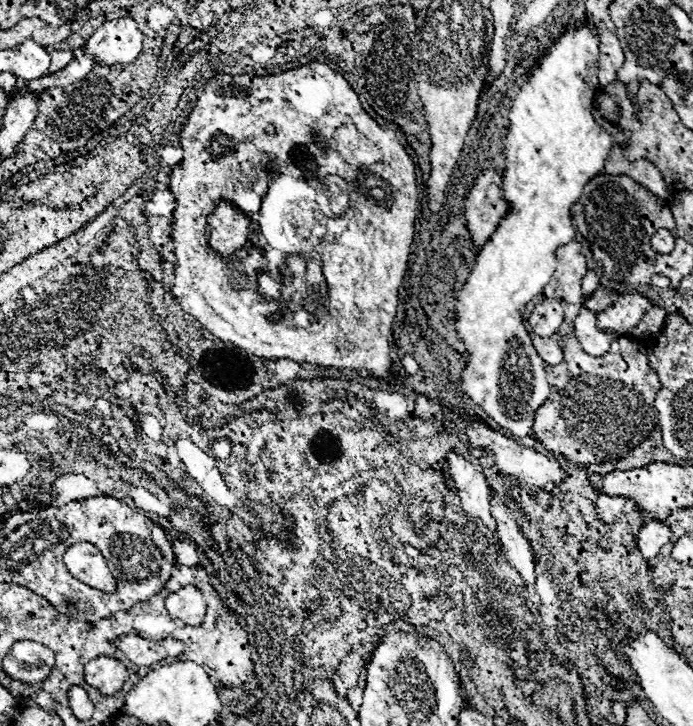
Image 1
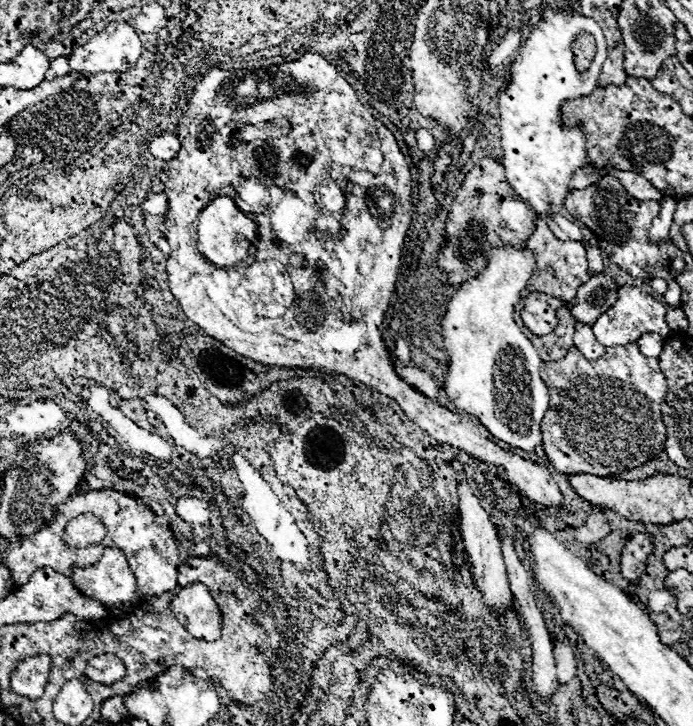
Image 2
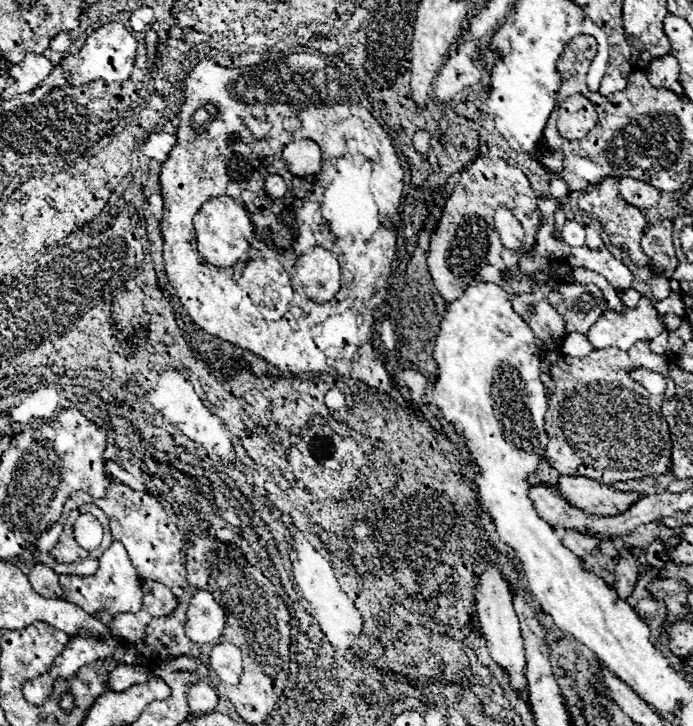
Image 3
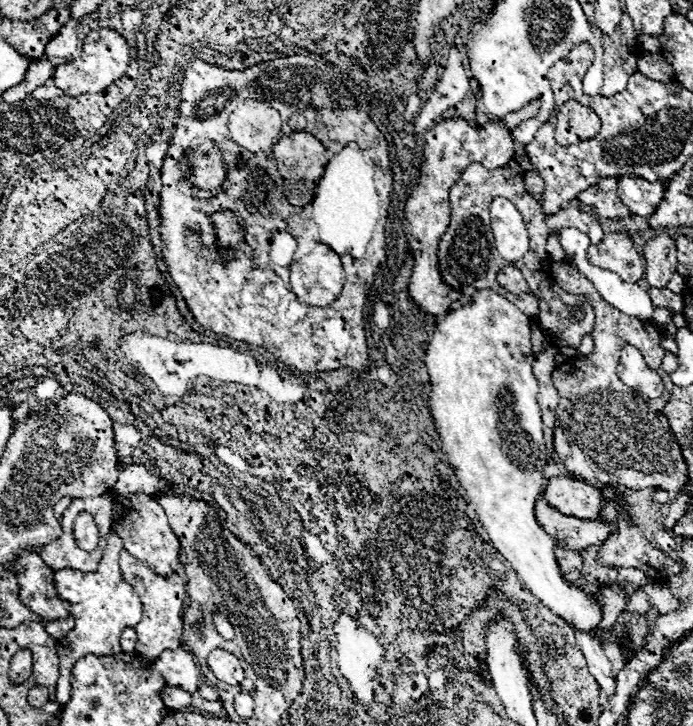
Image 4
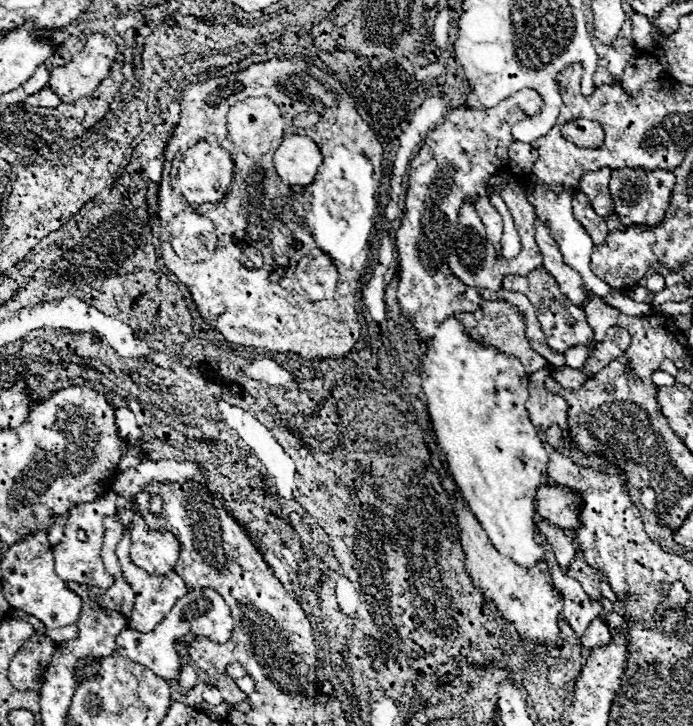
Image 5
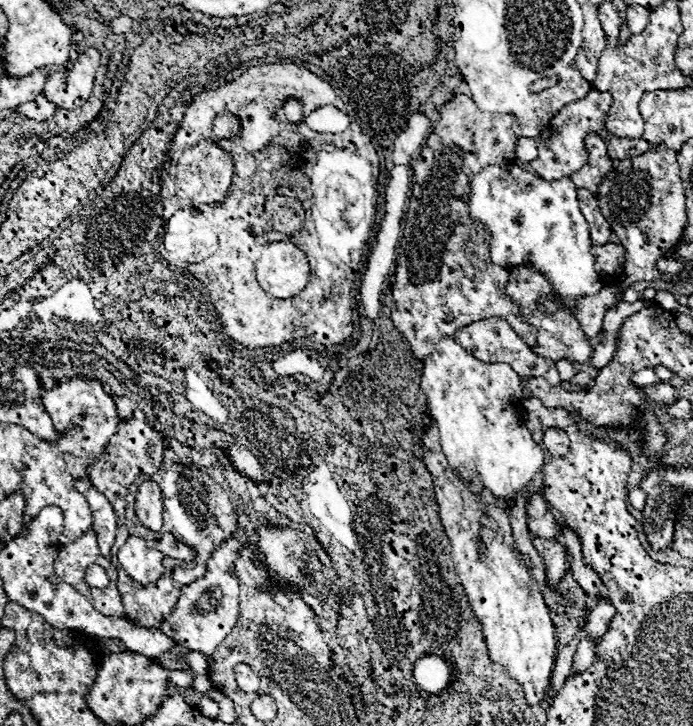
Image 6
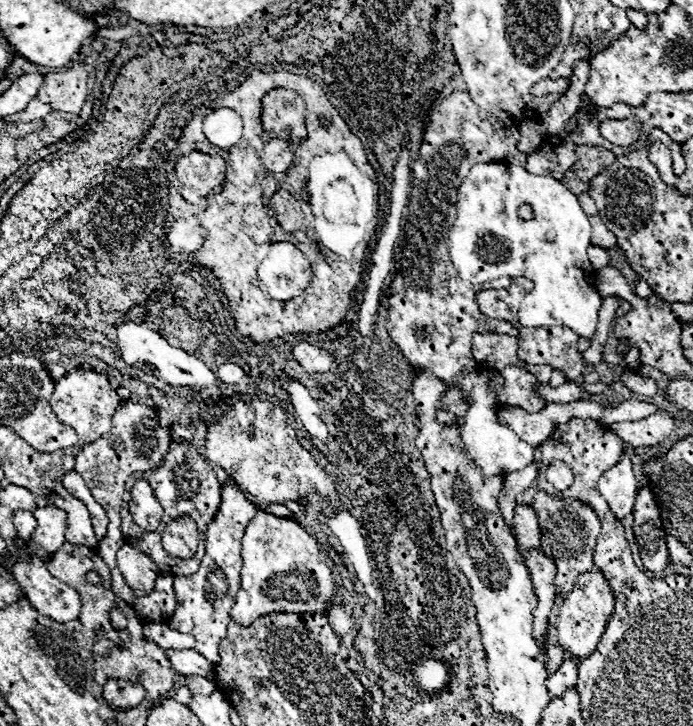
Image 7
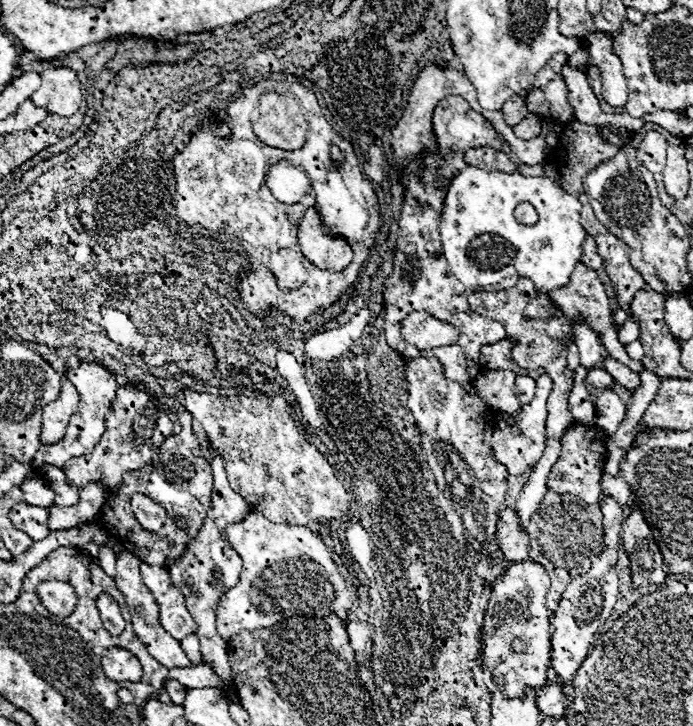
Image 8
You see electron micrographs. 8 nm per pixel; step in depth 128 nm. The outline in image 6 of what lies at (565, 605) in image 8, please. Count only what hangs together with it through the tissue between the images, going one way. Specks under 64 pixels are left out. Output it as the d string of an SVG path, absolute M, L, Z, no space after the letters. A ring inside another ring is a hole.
M602 596L594 602L594 606L588 610L588 614L584 616L584 622L582 622L582 636L588 636L588 638L594 638L594 642L600 640L600 636L606 632L612 616L616 614L612 602Z

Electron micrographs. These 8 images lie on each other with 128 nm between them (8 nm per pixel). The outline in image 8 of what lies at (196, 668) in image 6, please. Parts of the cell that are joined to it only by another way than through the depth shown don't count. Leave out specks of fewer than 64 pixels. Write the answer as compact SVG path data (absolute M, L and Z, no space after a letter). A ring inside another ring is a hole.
M124 552L118 556L118 562L116 562L116 576L114 576L114 584L116 588L122 592L122 596L126 598L126 606L130 610L130 622L134 626L134 632L138 634L138 638L144 642L146 648L150 648L150 654L158 658L158 662L162 662L164 666L168 668L182 668L182 666L190 666L192 662L186 658L184 650L180 648L180 642L174 640L158 622L158 604L154 600L154 596L150 594L150 590L146 590L146 586L142 584L142 578L140 578L140 570L138 570L138 564L140 560L130 554L130 552Z

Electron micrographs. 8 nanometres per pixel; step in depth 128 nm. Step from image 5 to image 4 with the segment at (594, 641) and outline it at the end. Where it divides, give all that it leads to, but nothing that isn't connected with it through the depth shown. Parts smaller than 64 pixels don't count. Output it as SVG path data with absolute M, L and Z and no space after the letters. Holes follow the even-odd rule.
M614 586L612 590L610 588L604 588L602 590L602 622L600 622L600 628L610 628L616 624L618 620L618 614L626 608L626 590L624 586Z

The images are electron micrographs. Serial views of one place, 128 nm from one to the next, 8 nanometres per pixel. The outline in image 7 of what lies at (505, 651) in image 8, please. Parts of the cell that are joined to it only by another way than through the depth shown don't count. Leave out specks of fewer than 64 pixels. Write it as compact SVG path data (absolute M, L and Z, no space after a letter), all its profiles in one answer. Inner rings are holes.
M530 550L524 554L526 568L530 570L530 580L534 582L534 594L538 596L538 606L534 608L534 638L544 640L548 628L548 614L554 604L554 576L556 566L540 550Z

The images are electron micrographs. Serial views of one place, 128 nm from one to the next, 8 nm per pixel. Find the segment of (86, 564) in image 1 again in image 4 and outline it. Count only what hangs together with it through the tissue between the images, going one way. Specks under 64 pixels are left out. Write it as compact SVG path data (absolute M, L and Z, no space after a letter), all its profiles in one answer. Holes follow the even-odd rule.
M112 532L106 536L106 548L100 560L100 566L95 572L80 572L78 570L56 570L54 572L54 582L56 582L56 590L58 596L62 600L68 600L72 606L72 616L74 616L74 630L70 634L66 634L66 638L62 638L62 642L58 644L58 658L60 658L60 674L58 674L58 682L56 682L56 690L54 690L54 700L62 706L66 706L70 702L70 672L72 666L78 658L84 658L84 654L98 654L98 656L116 656L120 654L120 634L124 628L134 626L140 622L142 618L142 602L138 598L138 594L134 592L134 588L124 582L122 572L120 572L120 550L122 540L120 536Z

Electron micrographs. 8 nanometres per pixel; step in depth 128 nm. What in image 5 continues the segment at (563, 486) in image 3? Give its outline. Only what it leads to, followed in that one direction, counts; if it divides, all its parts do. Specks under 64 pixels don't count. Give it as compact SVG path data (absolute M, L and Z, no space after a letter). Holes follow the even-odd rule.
M540 486L536 494L536 512L552 526L564 526L564 530L578 528L578 502L572 492L556 486Z

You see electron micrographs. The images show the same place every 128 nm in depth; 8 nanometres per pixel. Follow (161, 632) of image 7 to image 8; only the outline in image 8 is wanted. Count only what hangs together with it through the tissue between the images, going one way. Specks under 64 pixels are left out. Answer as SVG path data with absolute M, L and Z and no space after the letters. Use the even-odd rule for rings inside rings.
M196 634L186 636L180 644L182 644L182 650L186 650L186 656L190 658L190 662L192 662L192 664L200 664L200 662L202 662L200 642L198 642L198 636L196 636Z

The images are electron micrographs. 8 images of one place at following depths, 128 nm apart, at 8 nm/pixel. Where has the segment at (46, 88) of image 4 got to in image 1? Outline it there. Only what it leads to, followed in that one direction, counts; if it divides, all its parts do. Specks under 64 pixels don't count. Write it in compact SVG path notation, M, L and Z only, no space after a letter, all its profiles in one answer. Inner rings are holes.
M54 50L54 52L50 52L50 56L52 56L52 60L50 60L50 68L48 68L48 74L52 74L52 72L58 72L58 70L62 70L62 68L66 68L66 64L74 58L74 54L68 50Z

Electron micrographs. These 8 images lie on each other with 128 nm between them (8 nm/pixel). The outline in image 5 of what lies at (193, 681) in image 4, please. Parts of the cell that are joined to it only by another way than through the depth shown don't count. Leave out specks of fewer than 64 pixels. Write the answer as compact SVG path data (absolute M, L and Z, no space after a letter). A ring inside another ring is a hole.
M214 588L188 590L188 594L178 598L174 608L170 610L170 614L154 628L154 632L142 634L142 632L134 632L132 628L122 630L122 634L118 634L118 638L116 638L116 650L114 652L118 656L126 656L134 662L142 662L144 666L150 666L150 670L154 670L158 676L162 676L166 680L174 680L176 672L180 668L180 658L174 650L174 644L178 640L210 638L218 644L224 644L230 640L232 630L234 630L232 610L226 604L226 600Z

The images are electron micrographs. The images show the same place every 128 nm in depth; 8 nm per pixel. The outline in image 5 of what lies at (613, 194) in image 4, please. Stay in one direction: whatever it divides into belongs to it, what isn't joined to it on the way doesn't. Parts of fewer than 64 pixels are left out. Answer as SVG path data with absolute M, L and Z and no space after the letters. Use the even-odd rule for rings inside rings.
M608 168L604 170L596 170L596 172L586 172L580 178L580 192L584 192L596 214L602 214L604 218L612 214L612 198L608 192L608 182L610 182L610 172Z

